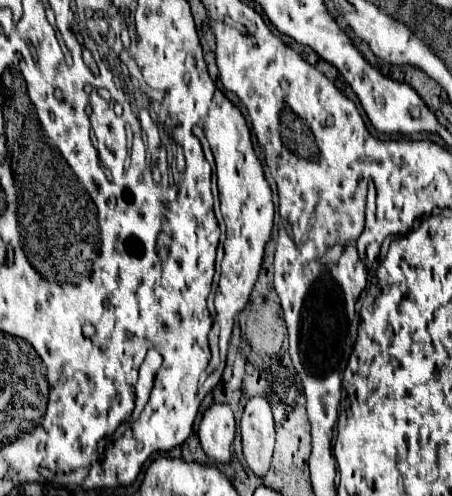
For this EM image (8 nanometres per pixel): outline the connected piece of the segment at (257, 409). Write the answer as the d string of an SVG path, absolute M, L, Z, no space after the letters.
M262 397L246 401L244 415L240 421L244 459L252 473L260 479L266 477L274 453L274 417L270 405Z

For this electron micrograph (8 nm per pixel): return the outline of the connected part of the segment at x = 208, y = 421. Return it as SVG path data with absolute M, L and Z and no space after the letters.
M212 405L198 427L200 445L204 453L220 465L226 465L232 457L232 443L236 435L236 421L228 405Z

